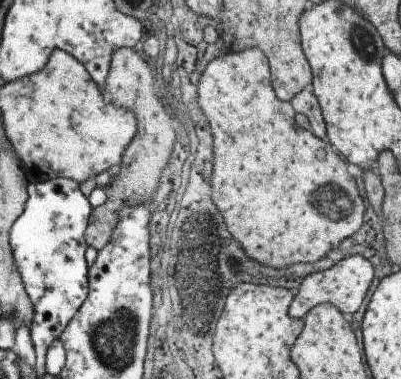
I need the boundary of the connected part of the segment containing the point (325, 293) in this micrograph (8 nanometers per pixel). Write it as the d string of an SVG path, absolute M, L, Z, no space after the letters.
M361 255L344 257L338 263L333 263L330 269L317 271L304 277L297 292L293 295L287 314L291 318L300 319L316 305L327 303L339 309L340 313L349 318L360 307L373 277L373 267L367 259L364 259Z

